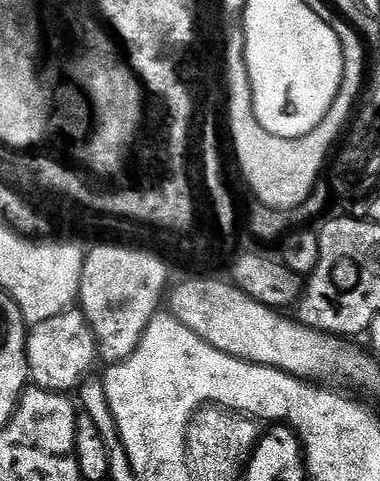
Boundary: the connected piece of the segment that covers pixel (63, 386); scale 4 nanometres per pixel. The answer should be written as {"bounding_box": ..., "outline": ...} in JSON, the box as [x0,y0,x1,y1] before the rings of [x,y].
{"bounding_box":[25,310,99,394],"outline":[[[66,310],[47,321],[32,325],[27,332],[25,349],[32,383],[49,392],[62,394],[72,393],[76,389],[82,377],[92,369],[89,367],[93,359],[96,361],[99,356],[97,339],[93,337],[85,313],[80,310]]]}

